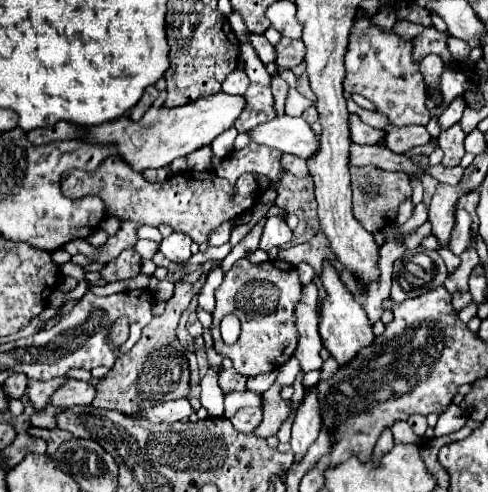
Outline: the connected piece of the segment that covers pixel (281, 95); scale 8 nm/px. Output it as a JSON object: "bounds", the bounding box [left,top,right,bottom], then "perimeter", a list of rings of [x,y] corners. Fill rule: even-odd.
{"bounds":[271,75,290,116],"perimeter":[[[277,75],[271,82],[271,89],[275,100],[274,107],[276,109],[277,116],[283,115],[285,113],[287,94],[290,89],[289,85],[280,77],[280,75]]]}

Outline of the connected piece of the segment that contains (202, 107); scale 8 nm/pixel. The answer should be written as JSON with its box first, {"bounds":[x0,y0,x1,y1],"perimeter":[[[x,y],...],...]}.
{"bounds":[88,91,246,171],"perimeter":[[[218,91],[208,97],[200,97],[188,105],[182,107],[160,107],[150,109],[140,121],[124,121],[124,117],[116,121],[106,121],[100,127],[88,127],[88,141],[100,141],[100,143],[116,143],[118,153],[136,169],[144,171],[148,167],[166,167],[178,157],[186,157],[188,153],[194,153],[196,149],[210,145],[220,133],[234,127],[236,119],[242,115],[246,107],[244,95],[230,95],[224,91]]]}

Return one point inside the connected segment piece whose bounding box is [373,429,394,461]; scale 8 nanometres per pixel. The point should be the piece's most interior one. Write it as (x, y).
(385, 442)

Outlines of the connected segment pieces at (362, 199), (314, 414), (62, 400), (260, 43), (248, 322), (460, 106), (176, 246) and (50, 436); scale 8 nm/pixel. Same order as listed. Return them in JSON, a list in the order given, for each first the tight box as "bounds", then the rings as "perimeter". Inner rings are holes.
[{"bounds":[350,167,412,233],"perimeter":[[[350,167],[352,175],[352,203],[354,203],[354,217],[360,221],[360,225],[376,233],[388,225],[394,223],[398,205],[412,195],[412,187],[408,181],[408,175],[402,171],[384,171],[378,167]]]},{"bounds":[290,387,320,463],"perimeter":[[[312,387],[310,395],[298,407],[298,413],[292,423],[290,447],[294,453],[294,463],[300,463],[304,459],[310,445],[316,441],[318,433],[320,433],[320,411],[316,409],[316,387]],[[294,439],[296,439],[296,445],[294,445]]]},{"bounds":[50,379,96,407],"perimeter":[[[70,379],[50,397],[50,405],[60,405],[60,407],[90,405],[94,397],[96,397],[96,389],[92,385],[78,379]]]},{"bounds":[248,33,274,63],"perimeter":[[[248,33],[248,41],[250,41],[250,45],[256,49],[258,57],[262,59],[262,63],[270,63],[270,61],[274,61],[274,47],[270,45],[270,41],[268,41],[264,35]]]},{"bounds":[212,259,302,377],"perimeter":[[[248,259],[236,261],[234,267],[224,275],[222,285],[216,289],[216,309],[212,315],[214,349],[220,355],[230,357],[234,369],[246,377],[280,369],[292,357],[298,343],[294,307],[296,301],[300,301],[300,291],[302,285],[298,281],[298,271],[294,265],[288,265],[286,261],[266,261],[260,265],[254,265]],[[228,313],[234,313],[240,319],[242,333],[234,345],[222,347],[220,321]]]},{"bounds":[438,95,466,129],"perimeter":[[[462,95],[454,97],[454,99],[452,99],[452,103],[450,103],[450,105],[442,111],[442,115],[438,117],[440,127],[442,127],[442,129],[446,129],[446,127],[454,125],[454,123],[462,117],[464,109],[466,109],[466,101],[464,101],[464,97],[462,97]]]},{"bounds":[160,231,192,263],"perimeter":[[[174,231],[170,237],[162,239],[160,243],[160,251],[170,259],[170,261],[178,261],[178,263],[184,263],[190,259],[190,245],[192,245],[192,239],[186,235],[186,233],[178,233]]]},{"bounds":[28,427,72,453],"perimeter":[[[32,427],[28,433],[34,437],[46,439],[48,441],[48,453],[54,453],[60,447],[60,443],[72,439],[72,433],[62,431],[62,429],[36,429],[36,427]]]}]

